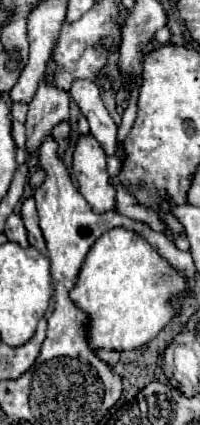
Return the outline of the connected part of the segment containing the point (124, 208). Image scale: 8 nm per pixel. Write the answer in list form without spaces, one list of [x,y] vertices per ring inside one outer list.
[[[122,184],[116,185],[115,189],[115,209],[117,209],[119,213],[123,213],[123,215],[127,215],[127,217],[131,217],[131,219],[139,219],[139,221],[149,223],[149,227],[151,227],[153,231],[163,231],[163,229],[165,229],[165,225],[163,225],[159,213],[155,213],[155,211],[149,209],[149,207],[139,205],[137,199],[135,199],[135,195],[133,195],[129,189],[125,189]]]

